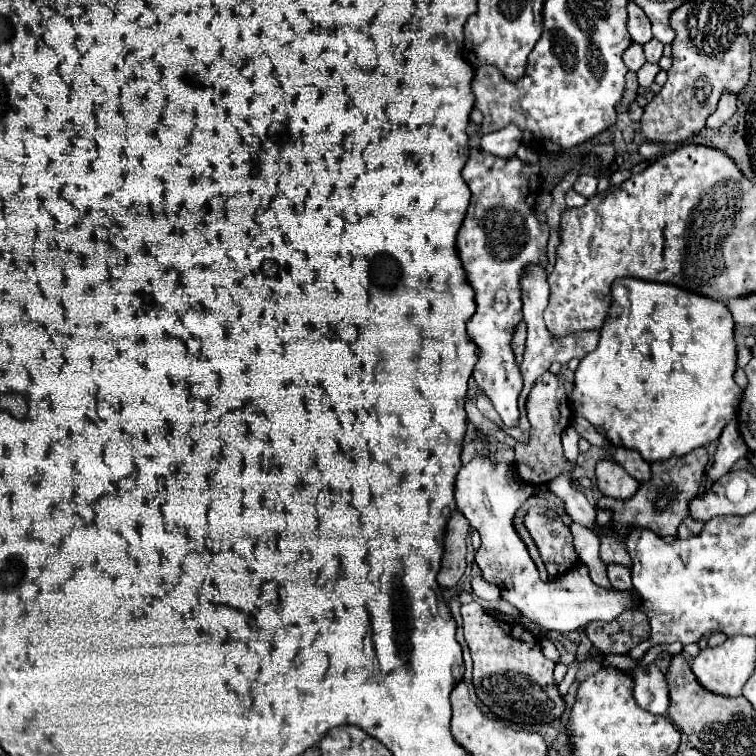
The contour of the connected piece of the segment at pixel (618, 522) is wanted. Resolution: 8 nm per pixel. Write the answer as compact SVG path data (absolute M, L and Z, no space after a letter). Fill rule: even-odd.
M704 447L694 449L688 455L674 457L668 461L658 461L652 465L652 479L648 483L642 483L638 493L632 499L612 499L612 497L600 497L598 499L598 509L608 509L612 511L612 523L606 531L598 533L600 539L600 559L604 563L620 563L630 567L630 557L626 553L626 533L634 527L650 529L654 533L664 533L664 535L676 535L678 525L682 519L688 515L688 503L698 495L702 475L708 465L708 451ZM650 489L656 491L656 495L650 495Z

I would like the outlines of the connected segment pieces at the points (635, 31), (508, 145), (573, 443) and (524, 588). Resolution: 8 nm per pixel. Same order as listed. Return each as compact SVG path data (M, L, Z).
M628 3L628 31L632 35L632 42L648 43L652 39L652 31L650 31L650 21L646 17L646 13L634 3Z
M506 125L506 129L482 135L482 149L496 157L512 157L522 145L522 131L516 125Z
M572 425L562 433L562 445L564 445L564 457L566 461L574 463L578 457L578 433L572 429Z
M474 457L470 463L462 465L456 477L456 505L482 539L482 545L476 551L476 563L482 569L482 577L500 587L502 599L520 611L516 621L536 639L544 639L548 631L570 633L586 627L590 621L614 621L622 611L636 609L640 599L634 597L632 591L598 587L590 579L584 563L576 563L554 581L542 581L538 577L538 569L512 525L514 513L530 495L534 495L534 487L520 481L512 465L496 465L486 457Z

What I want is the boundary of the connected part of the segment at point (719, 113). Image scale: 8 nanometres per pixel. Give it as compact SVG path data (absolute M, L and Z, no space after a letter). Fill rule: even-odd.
M724 93L718 107L716 107L716 113L712 113L708 119L706 119L706 127L712 127L712 125L724 125L736 111L736 97L730 95L730 93Z

